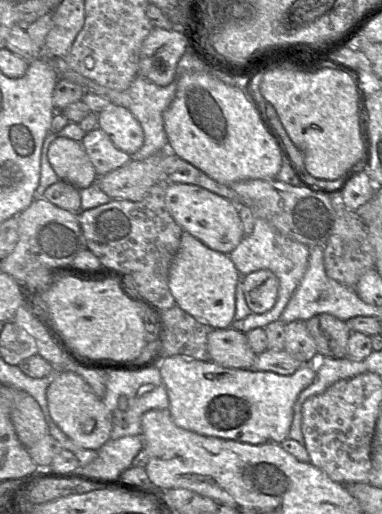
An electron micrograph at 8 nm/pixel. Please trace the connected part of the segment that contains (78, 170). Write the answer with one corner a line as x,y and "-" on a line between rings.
65,137
56,138
50,145
48,161
59,177
79,190
97,180
97,173
81,142

